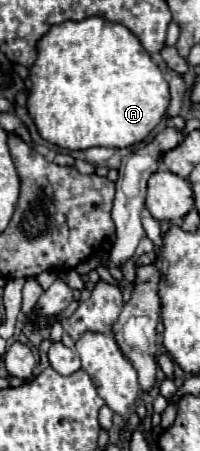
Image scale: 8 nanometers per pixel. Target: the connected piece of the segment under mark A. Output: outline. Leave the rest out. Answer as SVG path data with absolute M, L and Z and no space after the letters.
M92 16L92 18L80 20L80 22L62 22L62 24L52 26L42 36L42 40L38 42L38 58L36 58L34 66L30 68L30 80L32 80L32 90L30 90L30 96L28 96L28 110L30 110L30 116L34 118L34 124L40 132L40 136L46 142L52 142L52 144L56 144L60 148L66 148L66 150L86 150L86 148L92 148L92 146L104 146L104 148L134 146L134 144L142 142L162 122L164 112L166 112L168 102L170 102L168 82L164 80L164 74L162 74L160 66L156 62L152 62L150 54L142 48L140 40L126 26L114 24L114 22L110 22L106 18L100 18L100 16Z

